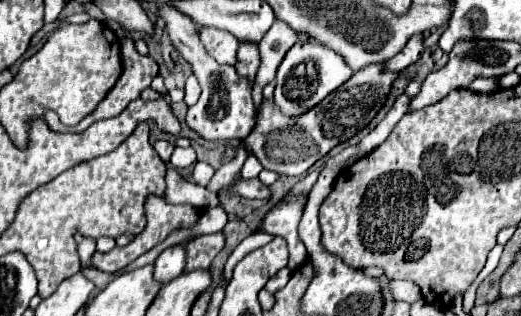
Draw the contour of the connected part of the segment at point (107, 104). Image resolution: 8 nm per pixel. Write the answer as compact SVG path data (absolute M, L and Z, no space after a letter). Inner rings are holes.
M131 38L123 40L123 44L121 44L121 62L123 62L123 74L121 74L121 78L117 80L117 84L113 86L113 90L105 96L105 100L103 100L85 120L79 122L79 126L73 126L73 128L63 126L63 124L59 122L57 114L51 110L51 112L47 112L47 116L45 116L45 122L47 122L49 130L53 130L53 132L83 132L83 130L87 130L87 128L89 128L93 122L97 122L97 120L113 118L113 116L121 114L121 112L127 108L127 104L129 104L131 100L139 98L141 90L149 88L151 80L155 78L155 74L157 74L157 62L155 62L151 56L141 56L141 54L137 54L137 50L133 48L133 40L131 40Z

